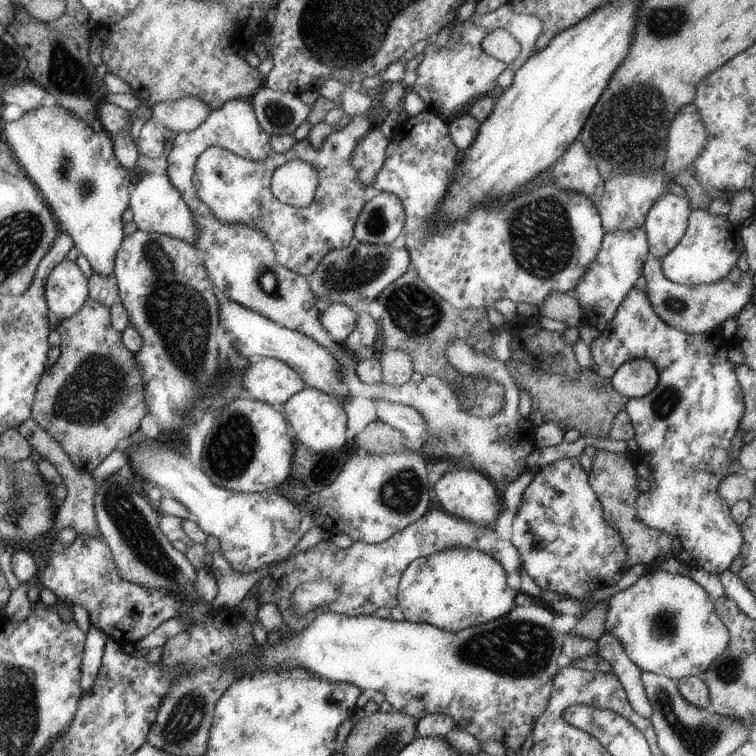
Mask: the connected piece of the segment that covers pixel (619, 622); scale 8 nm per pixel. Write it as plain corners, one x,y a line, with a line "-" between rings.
661,567
647,569
636,583
610,596
604,628
605,632
612,632
620,640
626,656
641,672
652,672
676,681
688,676
702,677
727,652
731,643
730,630
716,613
715,602
703,586
696,584
691,577
671,574

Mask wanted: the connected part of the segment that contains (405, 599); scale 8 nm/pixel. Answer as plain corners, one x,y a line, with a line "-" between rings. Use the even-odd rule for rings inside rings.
456,546
444,548
411,563
400,580
398,602
405,621
434,625
447,632
459,632
507,616
514,609
514,598
516,594
510,592
506,584
506,570
490,553

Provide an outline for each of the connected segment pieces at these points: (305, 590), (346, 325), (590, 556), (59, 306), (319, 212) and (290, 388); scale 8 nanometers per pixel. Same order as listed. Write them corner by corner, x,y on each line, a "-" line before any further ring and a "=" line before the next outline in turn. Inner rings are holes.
328,578
312,580
296,588
292,599
292,610
296,612
296,616
304,616
306,612
318,606
326,606
337,599
338,588
332,584
332,580
=
331,304
321,314
322,324
326,326
326,330
331,334
336,342
345,345
350,338
350,332
355,331
358,327
358,315
352,310
350,305
=
566,458
553,464
548,464
534,473
534,478
529,486
524,490
522,495
521,503
514,514
512,520
512,538
510,539
511,544
515,545
515,548
519,550
520,557
522,558
524,570
530,576
530,578
536,583
542,591
549,590
552,592
557,592
558,594
564,594
564,596
570,596
570,599
580,602
586,600
592,592
600,588
606,588
610,586
618,585
619,580
624,575
624,570
630,569
630,564
628,564
628,550
627,546
623,544
623,537
618,534
618,530
611,526
607,522
607,518
604,517
604,510
602,510
602,504
596,496
596,492
590,486
588,482
588,474
586,470
582,468
579,462
580,458
=
60,262
46,285
47,308
55,323
68,320
80,312
90,299
90,281
76,262
=
354,116
342,130
324,138
321,147
312,146
308,133
282,154
272,152
267,160
249,160
236,153
212,146
204,150
194,164
194,190
198,199
215,213
224,224
250,224
260,228
272,240
278,264
304,277
319,268
328,252
344,249
355,239
355,227
368,200
378,192
359,180
359,173
350,160
360,140
371,132
375,119
-
290,160
313,162
320,172
314,202
306,207
286,205
274,196
271,179
276,168
=
269,357
248,359
243,390
249,398
267,404
283,404
304,388
302,377
283,361

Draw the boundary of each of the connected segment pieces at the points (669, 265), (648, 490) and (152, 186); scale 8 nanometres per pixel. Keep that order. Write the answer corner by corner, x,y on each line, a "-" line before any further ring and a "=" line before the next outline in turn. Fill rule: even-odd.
691,210
687,233
680,243
660,259
662,272
670,281
684,285
713,284
728,277
745,246
740,228
724,216
714,216
708,210
=
642,283
632,288
615,319
606,324
602,334
591,344
592,370
610,379
622,364
632,358
646,358
659,370
659,385
644,398
629,399
624,408
635,430
637,456
652,468
652,479
644,483
636,498
636,513
648,528
666,532
674,541
674,558
687,568
700,568
720,575
742,554
743,532
731,516
730,504
719,496
719,485
730,466
728,450
746,414
742,389
735,365
728,360
722,344
714,344
710,334
687,334
665,324
652,309
=
144,171
142,175
142,179
140,182
136,182
136,186
132,190
130,208
134,214
133,222
138,226
138,231
172,236
195,245
196,240
200,238
198,224
194,222
192,212
188,209
178,190
170,183
168,176
147,171

